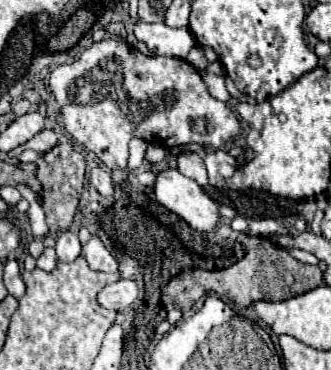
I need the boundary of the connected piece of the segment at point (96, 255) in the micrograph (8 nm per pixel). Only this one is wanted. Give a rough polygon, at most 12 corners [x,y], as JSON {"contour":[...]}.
{"contour":[[98,235],[90,237],[82,255],[94,271],[116,273],[118,261]]}

